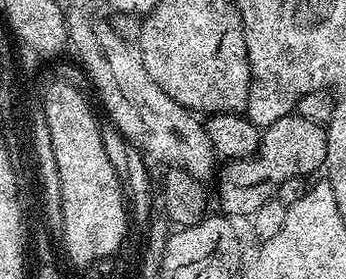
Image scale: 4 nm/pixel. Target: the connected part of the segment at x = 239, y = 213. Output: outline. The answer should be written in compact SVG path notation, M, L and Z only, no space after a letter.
M289 115L270 125L259 134L256 153L241 161L229 161L215 178L214 201L220 204L219 212L229 218L251 218L262 203L273 200L276 188L286 179L311 178L312 172L323 170L328 154L327 128L299 115Z

